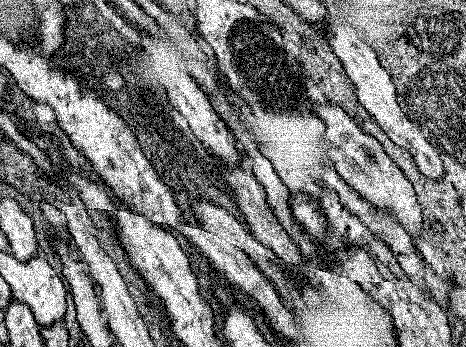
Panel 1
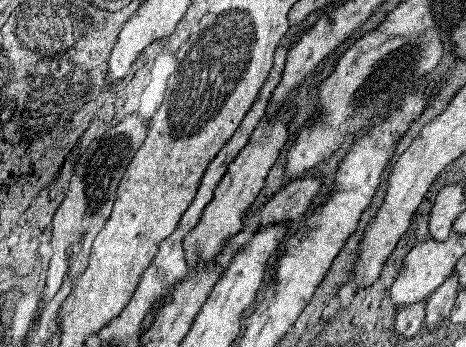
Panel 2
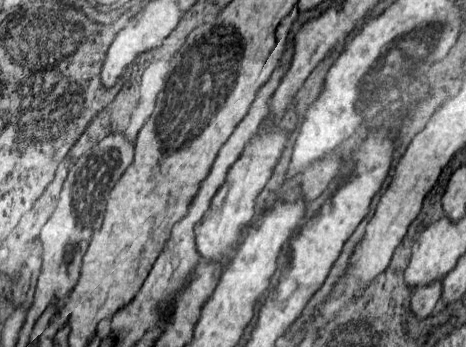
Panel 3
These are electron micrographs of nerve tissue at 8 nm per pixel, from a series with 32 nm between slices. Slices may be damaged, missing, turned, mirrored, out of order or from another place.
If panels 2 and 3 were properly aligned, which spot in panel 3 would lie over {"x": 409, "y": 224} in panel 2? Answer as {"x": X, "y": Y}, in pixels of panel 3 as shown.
{"x": 420, "y": 209}

